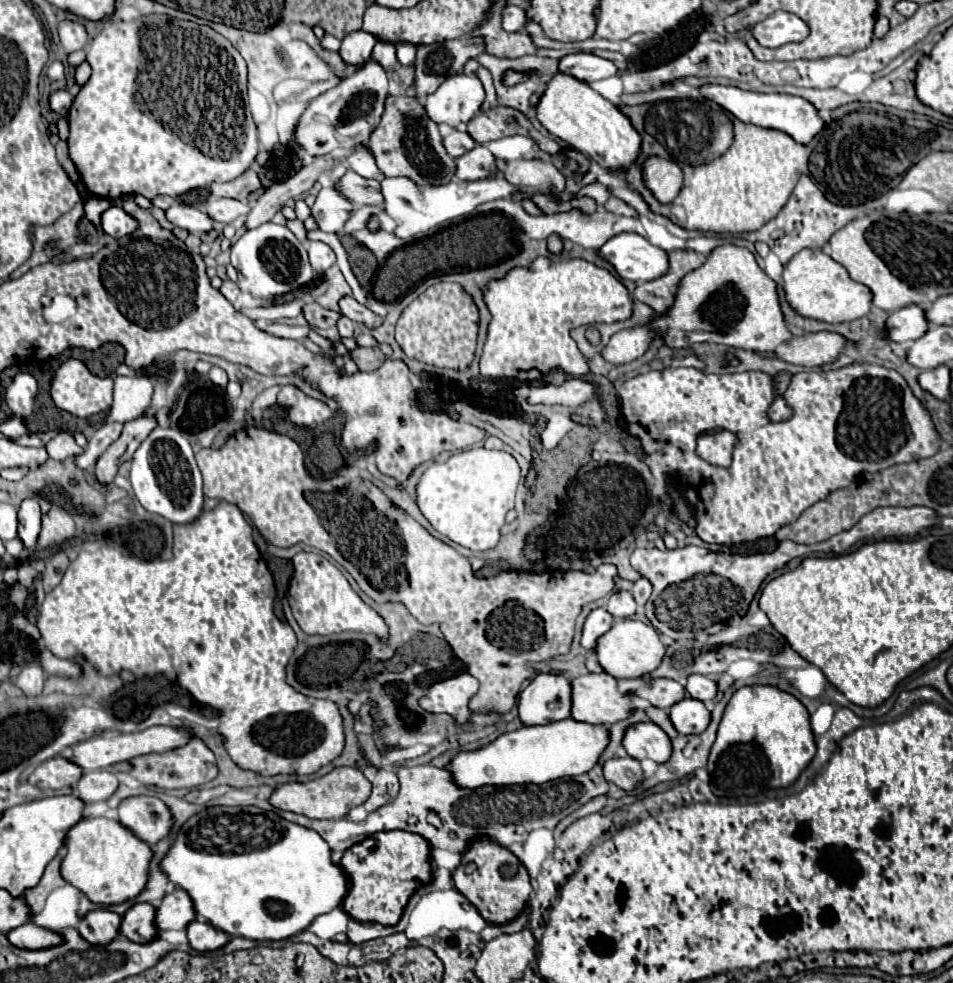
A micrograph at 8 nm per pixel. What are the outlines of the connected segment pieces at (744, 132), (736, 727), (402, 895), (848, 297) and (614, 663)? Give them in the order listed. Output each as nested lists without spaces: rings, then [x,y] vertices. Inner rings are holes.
[[[729,116],[735,132],[731,148],[703,166],[679,164],[685,185],[673,204],[683,206],[687,214],[685,228],[703,232],[751,232],[759,230],[785,206],[801,172],[807,172],[811,146],[795,142],[781,130],[743,124]],[[693,184],[693,186],[689,186]]]
[[[743,686],[735,690],[719,722],[707,770],[715,796],[739,800],[767,788],[791,786],[815,756],[815,734],[807,708],[777,686]]]
[[[403,830],[377,832],[365,838],[353,848],[347,848],[337,864],[349,878],[349,890],[341,908],[357,922],[377,922],[383,926],[397,924],[409,896],[431,880],[427,840]]]
[[[823,250],[797,252],[783,270],[783,290],[785,290],[785,300],[799,316],[829,324],[857,320],[865,316],[871,308],[869,288],[851,280],[847,270],[831,256],[827,256]]]
[[[615,618],[611,630],[597,638],[595,654],[599,666],[613,678],[641,678],[659,666],[665,654],[665,646],[661,644],[659,634],[653,630],[653,626],[631,618]]]

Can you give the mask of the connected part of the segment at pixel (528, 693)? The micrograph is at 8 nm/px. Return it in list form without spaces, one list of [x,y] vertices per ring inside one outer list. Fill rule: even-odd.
[[[539,674],[521,692],[517,706],[523,726],[543,726],[569,718],[569,678],[563,674]]]

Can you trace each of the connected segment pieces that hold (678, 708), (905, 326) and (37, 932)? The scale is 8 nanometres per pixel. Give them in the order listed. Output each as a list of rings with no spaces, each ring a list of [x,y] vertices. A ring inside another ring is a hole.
[[[683,698],[681,702],[673,704],[669,718],[679,734],[701,734],[707,728],[711,714],[703,706],[703,702],[693,698]]]
[[[915,304],[905,306],[905,308],[889,314],[885,328],[887,328],[887,336],[885,336],[887,340],[893,340],[893,342],[917,340],[927,330],[925,312],[923,312],[923,308],[919,308]]]
[[[23,924],[15,930],[11,930],[7,934],[9,942],[19,946],[19,948],[51,948],[53,944],[59,944],[61,938],[47,930],[47,928],[39,928],[35,924]]]

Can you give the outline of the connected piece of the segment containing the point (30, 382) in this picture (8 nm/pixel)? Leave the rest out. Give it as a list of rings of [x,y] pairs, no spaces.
[[[17,374],[11,386],[5,390],[5,402],[21,420],[29,418],[37,398],[37,380],[31,374]]]

